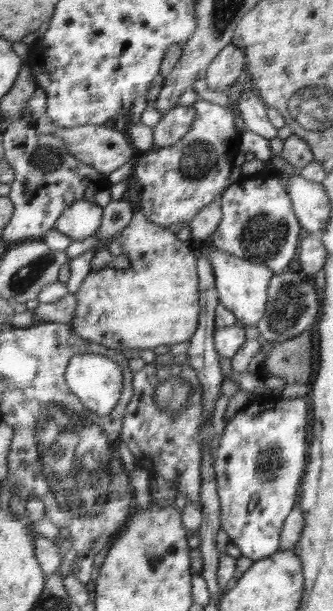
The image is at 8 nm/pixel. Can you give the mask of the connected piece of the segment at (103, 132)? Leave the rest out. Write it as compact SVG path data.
M25 105L25 111L23 111L23 117L21 119L29 124L35 125L35 128L39 131L39 134L51 134L59 135L59 138L63 138L63 142L69 146L71 153L75 154L77 158L81 158L83 162L86 162L89 166L94 166L95 169L101 173L111 173L115 169L119 169L121 165L127 165L128 161L135 161L141 154L137 145L131 142L131 134L125 131L116 131L111 128L111 125L89 125L77 126L72 128L66 128L56 126L51 118L45 113L39 119L36 119L36 123L30 121L32 119L32 111L28 105Z

